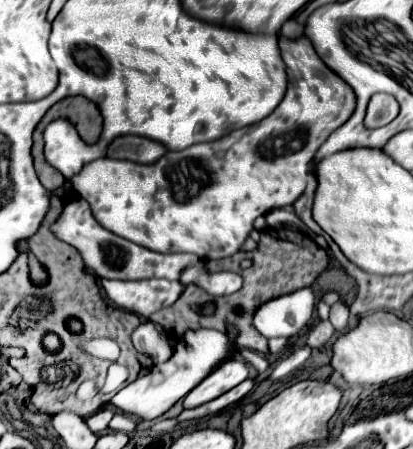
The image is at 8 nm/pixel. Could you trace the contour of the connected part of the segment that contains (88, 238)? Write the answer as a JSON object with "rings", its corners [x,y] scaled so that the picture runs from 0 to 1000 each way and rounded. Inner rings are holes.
{"rings":[[[186,439],[177,448],[167,443],[148,483],[128,501],[128,514],[148,537],[177,546],[196,563],[206,590],[245,621],[366,621],[366,617],[390,617],[390,621],[429,626],[433,612],[443,608],[443,599],[453,599],[453,595],[462,595],[482,581],[482,572],[472,572],[462,563],[429,563],[429,568],[375,563],[375,559],[361,559],[341,546],[327,546],[327,541],[249,510],[230,492],[230,483],[220,479],[211,448],[186,443]]]}

